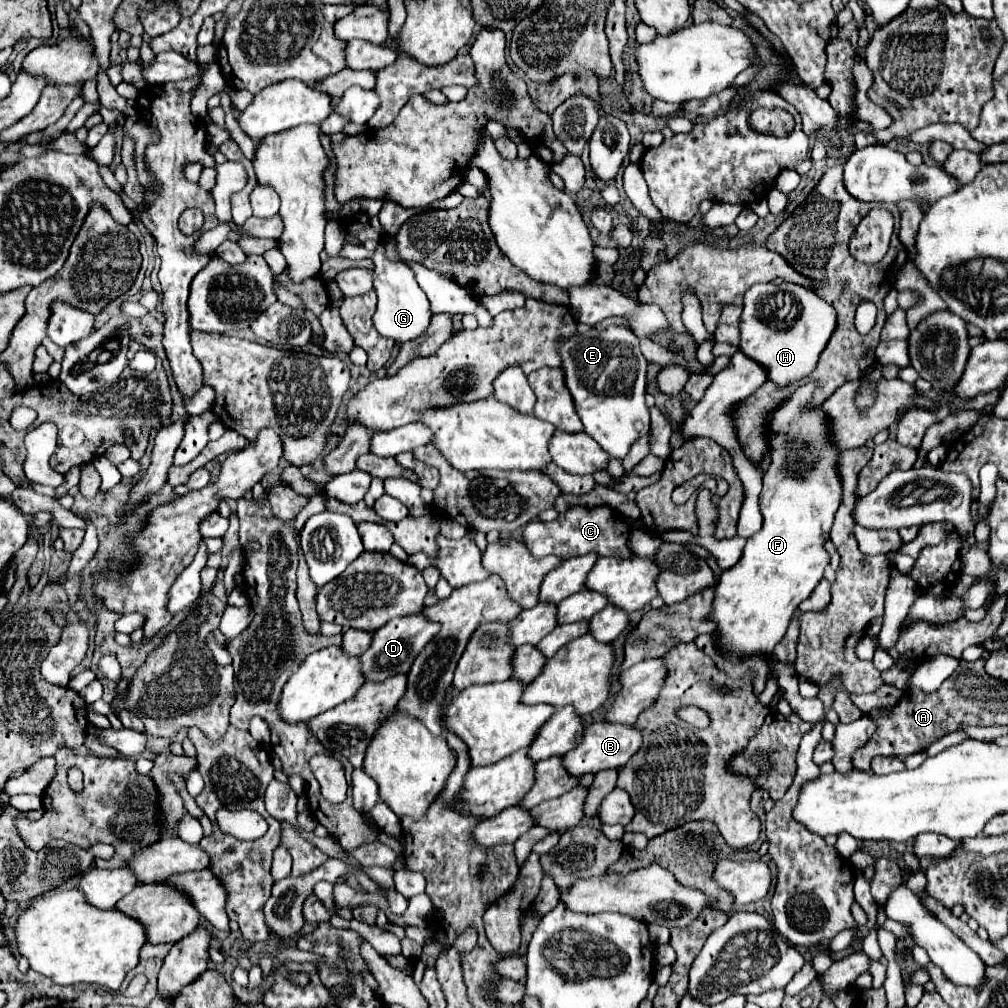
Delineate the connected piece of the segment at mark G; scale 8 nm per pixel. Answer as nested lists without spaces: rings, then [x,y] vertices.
[[[383,243],[377,247],[377,253],[373,257],[375,261],[375,293],[379,297],[377,303],[377,311],[373,317],[373,323],[377,327],[377,331],[383,337],[389,337],[393,341],[405,343],[405,341],[413,341],[417,337],[421,337],[431,321],[431,305],[429,299],[425,295],[425,291],[419,287],[419,283],[415,281],[413,271],[405,265],[405,263],[393,263],[385,257],[383,251]]]

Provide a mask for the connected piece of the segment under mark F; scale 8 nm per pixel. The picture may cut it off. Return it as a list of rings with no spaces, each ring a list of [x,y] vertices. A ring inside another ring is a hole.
[[[813,383],[799,387],[795,395],[779,405],[777,413],[773,413],[767,449],[769,453],[773,453],[773,457],[767,473],[763,475],[763,491],[759,497],[763,527],[759,533],[747,539],[747,545],[737,565],[721,573],[719,583],[715,585],[713,609],[707,617],[717,625],[715,643],[723,655],[751,657],[773,653],[775,645],[783,639],[793,613],[813,593],[823,577],[825,565],[829,563],[823,541],[829,537],[835,513],[841,503],[841,479],[837,473],[839,455],[833,453],[833,449],[829,449],[829,441],[825,441],[825,425],[821,425],[821,413],[817,413],[817,407],[809,411],[803,409],[803,405],[809,403],[813,389]]]

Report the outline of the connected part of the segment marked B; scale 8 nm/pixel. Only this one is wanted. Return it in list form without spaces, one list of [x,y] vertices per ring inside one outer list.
[[[595,721],[589,727],[585,727],[581,743],[565,753],[561,757],[563,769],[571,777],[583,777],[587,773],[599,773],[605,769],[617,769],[623,767],[641,747],[641,733],[637,733],[637,727],[629,725],[609,725],[607,721]]]

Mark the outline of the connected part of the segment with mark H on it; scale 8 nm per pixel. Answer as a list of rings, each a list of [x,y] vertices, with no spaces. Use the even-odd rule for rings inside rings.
[[[757,283],[743,296],[743,311],[739,317],[739,351],[767,369],[767,379],[783,389],[803,377],[809,377],[809,373],[817,365],[821,351],[833,335],[835,325],[837,315],[833,313],[829,303],[817,297],[811,289],[797,283]],[[777,295],[779,301],[771,301]],[[763,315],[771,319],[767,321]],[[777,315],[785,315],[787,321],[777,319]]]

